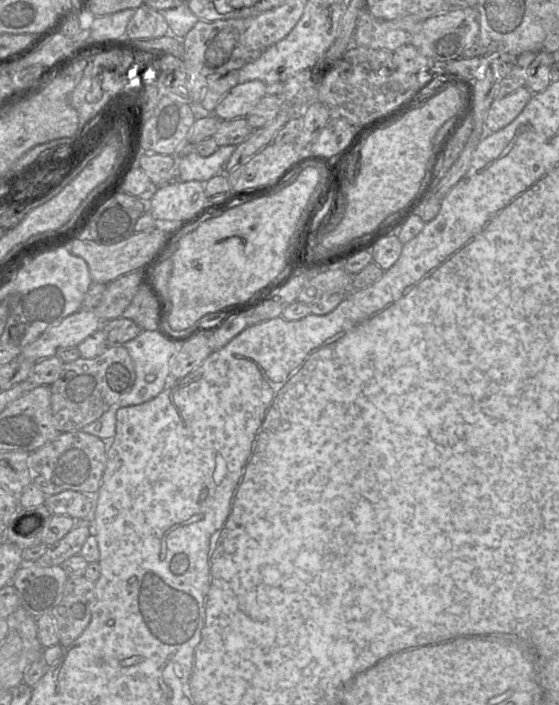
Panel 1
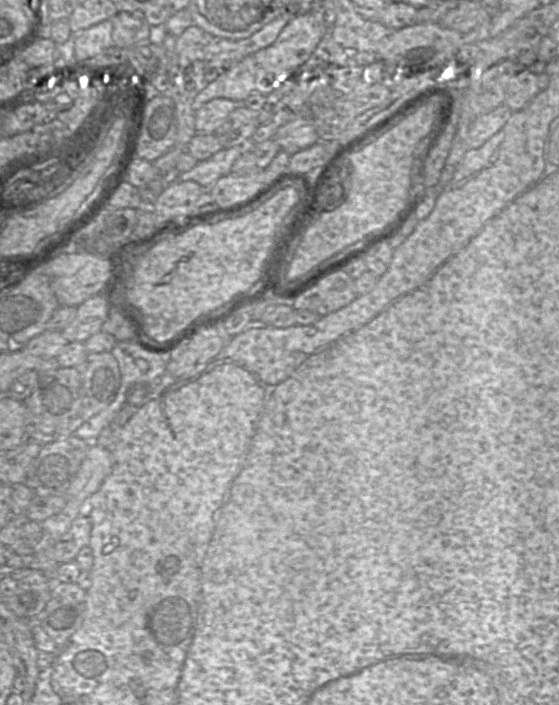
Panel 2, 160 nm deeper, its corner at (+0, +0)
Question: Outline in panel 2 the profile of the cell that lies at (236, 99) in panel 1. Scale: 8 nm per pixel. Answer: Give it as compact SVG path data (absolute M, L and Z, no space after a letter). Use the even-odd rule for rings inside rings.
M214 98L195 112L197 134L213 134L239 103L227 98Z

